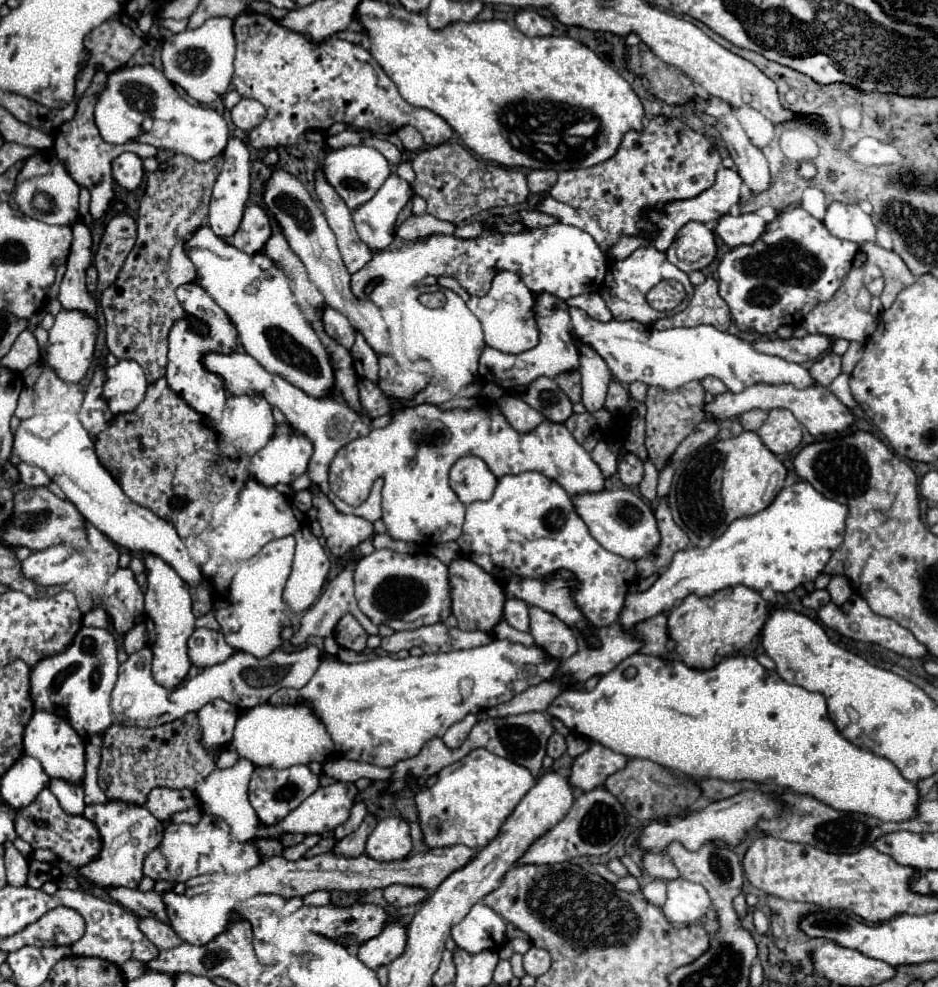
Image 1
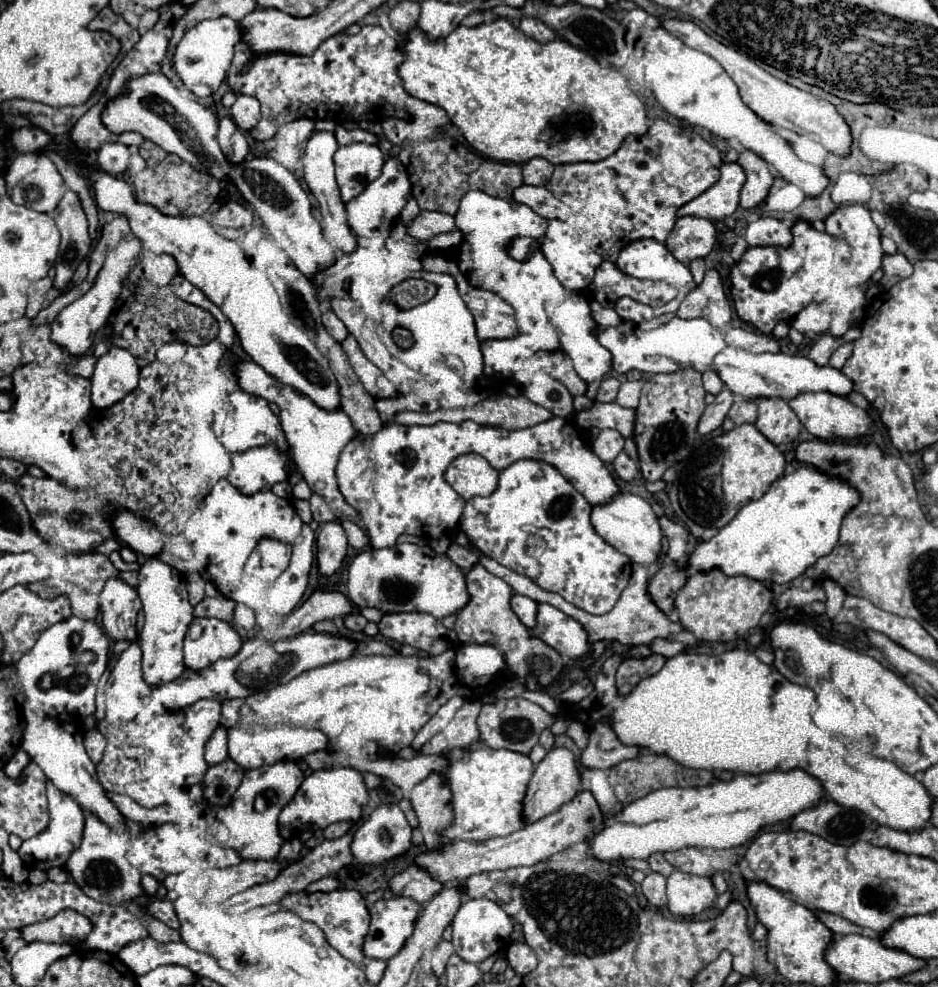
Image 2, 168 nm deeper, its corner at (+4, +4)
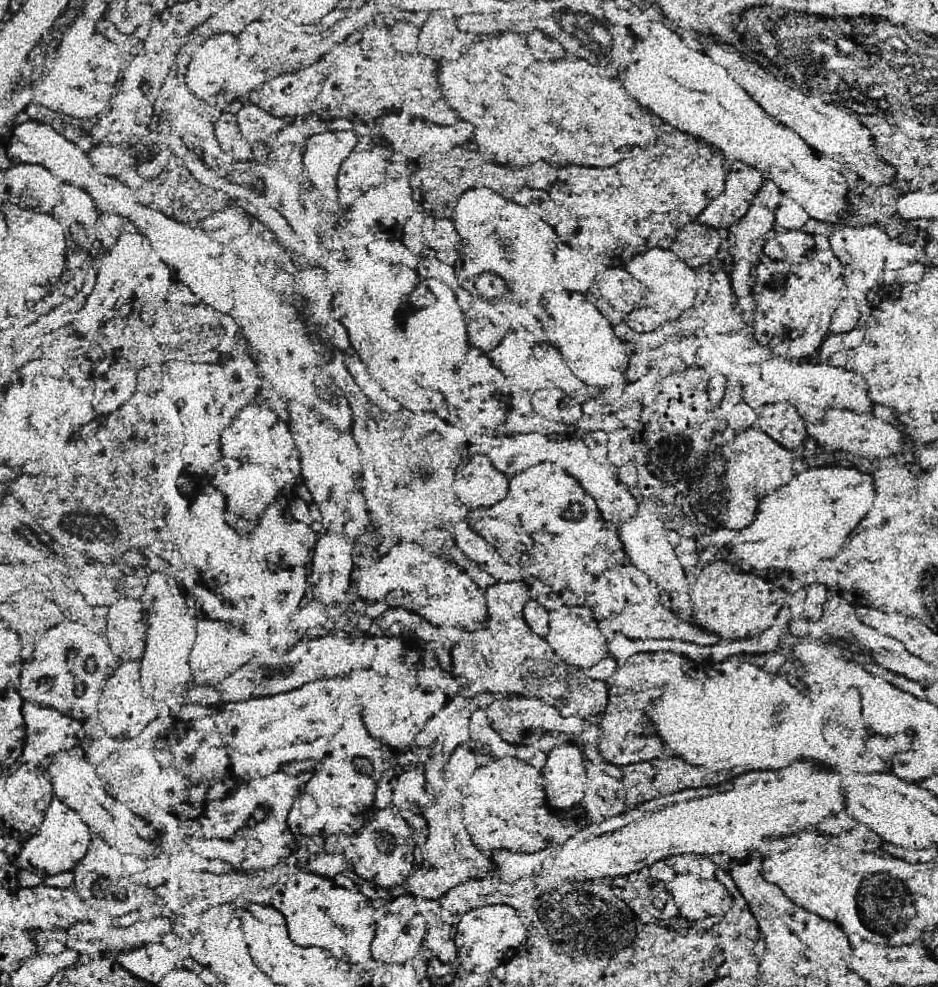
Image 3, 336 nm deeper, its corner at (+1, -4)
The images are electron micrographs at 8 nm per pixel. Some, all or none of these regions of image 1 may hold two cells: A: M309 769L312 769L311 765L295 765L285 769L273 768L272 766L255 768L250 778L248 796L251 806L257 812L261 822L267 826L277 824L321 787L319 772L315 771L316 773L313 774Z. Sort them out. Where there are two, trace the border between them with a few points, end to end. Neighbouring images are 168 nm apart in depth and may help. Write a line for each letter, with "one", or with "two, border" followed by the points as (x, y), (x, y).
A: one

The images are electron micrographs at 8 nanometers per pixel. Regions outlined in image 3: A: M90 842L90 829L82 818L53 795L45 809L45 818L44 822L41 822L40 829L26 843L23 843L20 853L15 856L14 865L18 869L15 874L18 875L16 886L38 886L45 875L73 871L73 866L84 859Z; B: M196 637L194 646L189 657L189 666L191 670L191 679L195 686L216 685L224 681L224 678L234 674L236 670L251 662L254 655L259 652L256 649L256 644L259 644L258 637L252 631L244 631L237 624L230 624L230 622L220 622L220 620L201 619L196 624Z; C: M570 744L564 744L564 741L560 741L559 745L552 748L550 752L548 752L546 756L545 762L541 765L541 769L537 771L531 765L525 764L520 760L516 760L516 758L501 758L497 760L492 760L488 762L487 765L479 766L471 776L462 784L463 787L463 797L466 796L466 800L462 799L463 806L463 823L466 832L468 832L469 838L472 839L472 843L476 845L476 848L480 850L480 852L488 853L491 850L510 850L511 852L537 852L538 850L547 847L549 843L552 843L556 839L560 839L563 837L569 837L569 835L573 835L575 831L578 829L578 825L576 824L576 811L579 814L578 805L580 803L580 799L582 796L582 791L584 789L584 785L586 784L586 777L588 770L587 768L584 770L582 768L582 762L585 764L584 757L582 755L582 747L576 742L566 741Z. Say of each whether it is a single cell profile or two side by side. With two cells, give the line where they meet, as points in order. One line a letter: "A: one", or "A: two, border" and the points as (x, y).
A: two, border (18, 870), (28, 870), (39, 873), (42, 876)
B: one
C: two, border (539, 771), (543, 800), (555, 809), (575, 808)

